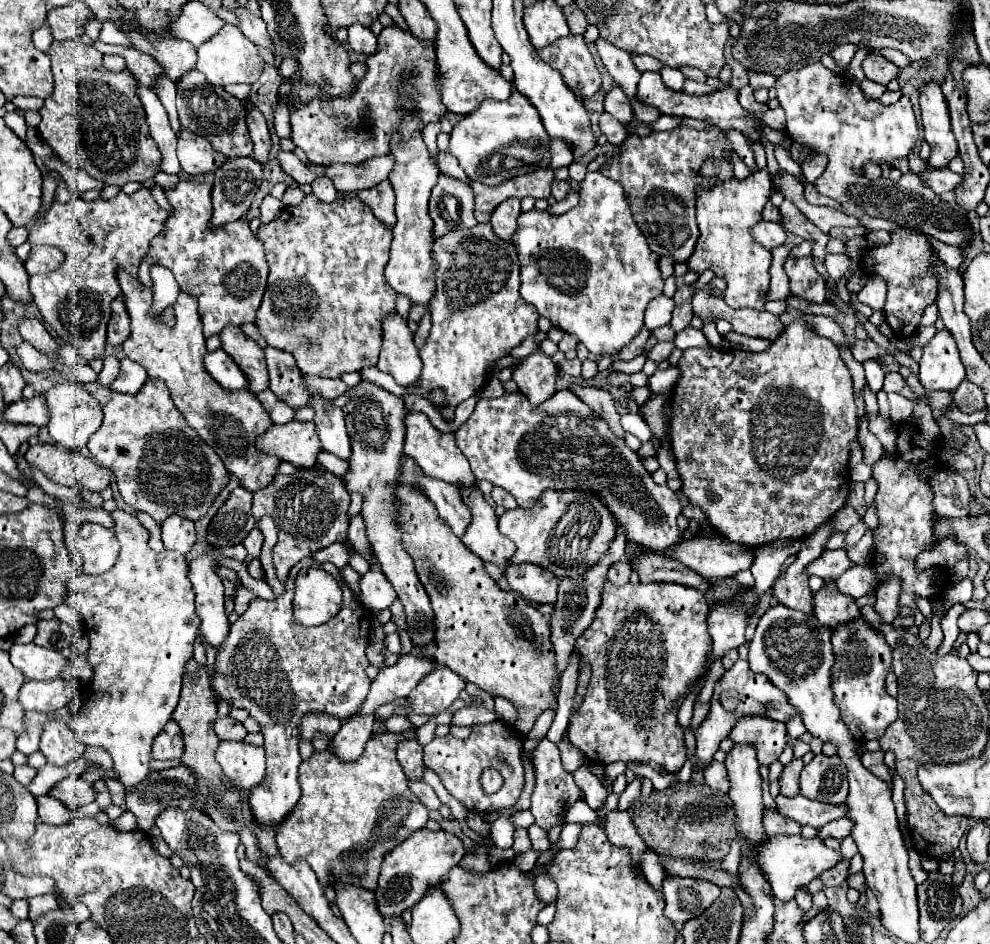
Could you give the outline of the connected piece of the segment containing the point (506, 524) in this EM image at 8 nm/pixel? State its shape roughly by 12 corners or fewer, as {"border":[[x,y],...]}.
{"border":[[546,490],[498,528],[510,564],[578,578],[608,554],[616,520],[596,494]]}

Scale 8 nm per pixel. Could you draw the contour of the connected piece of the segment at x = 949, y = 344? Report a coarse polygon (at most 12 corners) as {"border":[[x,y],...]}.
{"border":[[948,330],[924,346],[926,390],[952,392],[966,378]]}

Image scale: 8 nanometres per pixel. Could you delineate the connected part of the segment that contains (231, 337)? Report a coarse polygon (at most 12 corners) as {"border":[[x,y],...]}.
{"border":[[238,326],[218,334],[248,376],[250,392],[266,390],[264,350]]}

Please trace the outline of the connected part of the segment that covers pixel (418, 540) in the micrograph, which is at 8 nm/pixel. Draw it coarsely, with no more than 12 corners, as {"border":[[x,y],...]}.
{"border":[[398,480],[402,544],[434,610],[432,660],[556,706],[550,626]]}

